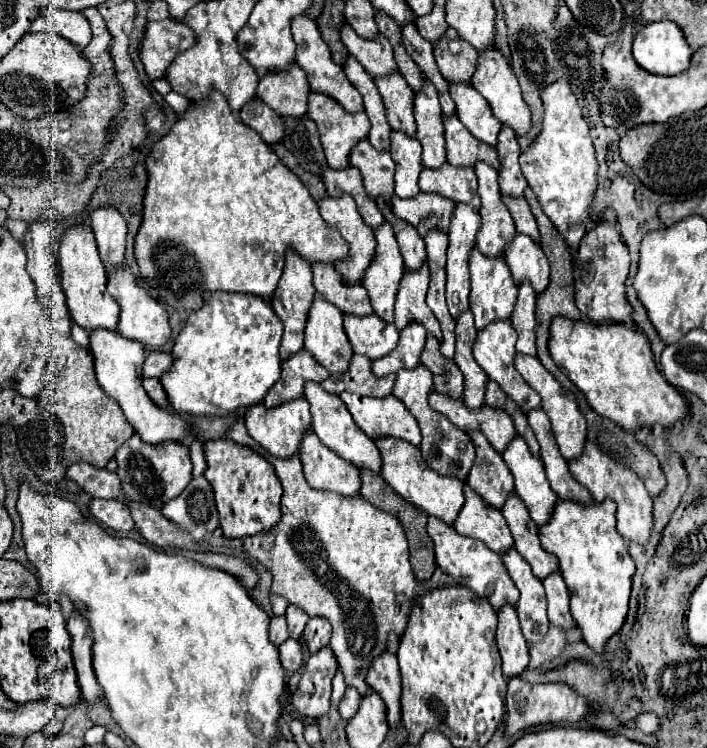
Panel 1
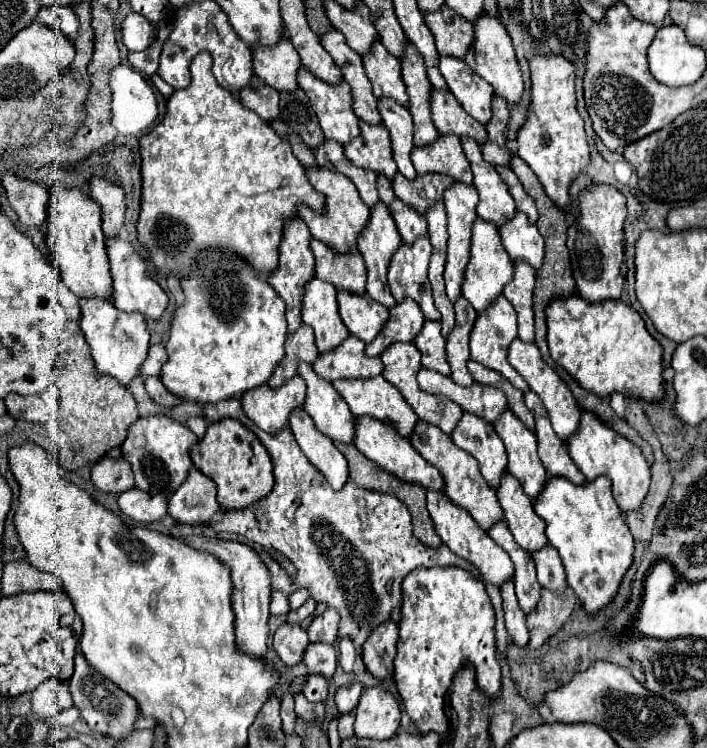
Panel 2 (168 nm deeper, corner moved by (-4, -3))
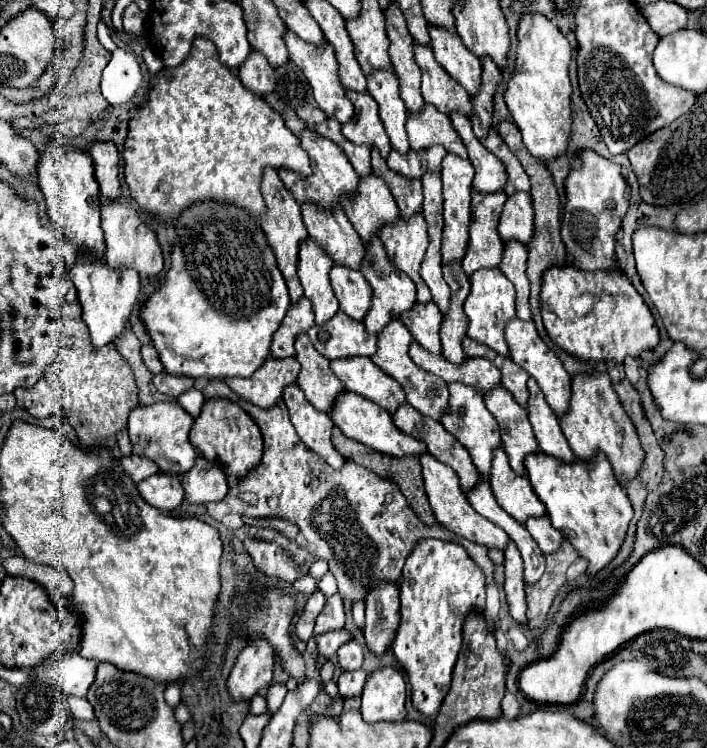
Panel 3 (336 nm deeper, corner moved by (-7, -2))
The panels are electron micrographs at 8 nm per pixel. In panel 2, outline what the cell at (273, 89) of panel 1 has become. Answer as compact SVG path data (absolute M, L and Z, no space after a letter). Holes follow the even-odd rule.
M281 37L273 47L253 47L253 71L277 91L297 87L297 69L301 61L289 37Z

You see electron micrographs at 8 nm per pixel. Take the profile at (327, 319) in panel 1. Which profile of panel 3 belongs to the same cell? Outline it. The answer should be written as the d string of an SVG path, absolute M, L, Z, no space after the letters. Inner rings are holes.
M310 238L300 246L298 258L298 278L304 288L304 296L312 302L316 324L326 326L330 318L338 312L338 302L334 290L330 286L328 272L332 268L332 260L324 250L320 250Z

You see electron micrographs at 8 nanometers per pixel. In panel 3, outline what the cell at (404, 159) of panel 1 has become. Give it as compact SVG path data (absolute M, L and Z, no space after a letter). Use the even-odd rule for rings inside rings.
M378 70L368 78L368 94L378 102L380 118L390 136L390 144L396 152L408 154L408 136L406 136L406 120L408 110L404 100L400 98L400 86L396 74L386 70Z

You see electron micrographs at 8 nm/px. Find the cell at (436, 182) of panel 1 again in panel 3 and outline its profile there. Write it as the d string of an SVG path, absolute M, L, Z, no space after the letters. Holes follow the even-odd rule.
M424 106L420 116L408 116L408 140L410 140L410 148L416 150L426 150L432 146L444 146L448 154L456 154L460 158L468 158L466 148L460 140L460 136L456 134L452 120L442 114L440 110L436 110L434 106Z

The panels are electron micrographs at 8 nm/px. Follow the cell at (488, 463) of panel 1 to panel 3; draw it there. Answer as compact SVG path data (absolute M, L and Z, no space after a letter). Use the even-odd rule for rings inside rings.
M454 382L448 386L448 390L450 390L450 408L442 416L442 426L470 452L472 462L478 468L478 472L488 476L490 468L492 468L492 454L494 454L494 450L498 450L502 446L498 422L484 406L484 398L480 396L480 392L476 392L474 388Z

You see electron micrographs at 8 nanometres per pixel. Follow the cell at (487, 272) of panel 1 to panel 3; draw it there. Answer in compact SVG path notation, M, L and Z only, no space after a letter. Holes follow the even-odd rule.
M472 190L472 222L468 250L462 260L462 268L468 278L482 268L498 268L504 256L504 242L498 236L498 218L506 202L502 192L480 194Z

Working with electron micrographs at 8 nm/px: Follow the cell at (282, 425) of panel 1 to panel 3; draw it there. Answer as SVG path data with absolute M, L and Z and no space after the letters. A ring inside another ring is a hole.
M268 358L264 366L252 374L252 378L230 378L226 384L246 402L268 410L282 400L288 386L296 384L300 374L298 360L274 360Z

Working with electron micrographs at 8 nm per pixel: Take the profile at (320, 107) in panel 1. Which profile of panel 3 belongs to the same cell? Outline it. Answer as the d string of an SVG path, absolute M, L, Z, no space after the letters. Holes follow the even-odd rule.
M286 32L284 34L284 40L286 40L286 46L288 46L288 52L290 52L290 60L296 62L296 66L304 72L306 80L310 82L312 90L314 90L314 98L318 102L318 106L322 108L322 112L326 114L326 118L336 118L338 122L346 124L348 120L352 120L352 114L354 114L354 106L352 102L348 100L346 96L346 90L342 88L340 84L340 78L338 78L338 62L334 58L334 50L328 42L324 42L324 46L312 46L304 40L300 40L294 32Z

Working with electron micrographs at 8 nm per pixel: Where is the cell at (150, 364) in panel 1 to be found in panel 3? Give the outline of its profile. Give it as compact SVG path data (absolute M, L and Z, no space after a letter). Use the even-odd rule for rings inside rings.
M152 344L142 346L142 360L144 360L146 368L148 368L152 374L160 374L160 372L164 370L162 362L158 360L158 352L156 352L156 348L154 348Z

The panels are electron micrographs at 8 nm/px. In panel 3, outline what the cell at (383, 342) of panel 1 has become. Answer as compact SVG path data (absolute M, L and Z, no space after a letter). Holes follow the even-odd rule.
M332 266L330 282L340 302L340 310L352 320L364 322L364 314L368 314L368 308L372 306L372 286L368 286L368 280L362 276L362 272Z

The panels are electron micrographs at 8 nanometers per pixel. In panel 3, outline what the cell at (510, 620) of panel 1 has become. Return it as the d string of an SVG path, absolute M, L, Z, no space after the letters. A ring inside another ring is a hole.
M510 542L504 550L504 592L510 606L510 616L518 624L526 624L526 594L524 594L524 582L522 582L522 558L516 550L516 544Z

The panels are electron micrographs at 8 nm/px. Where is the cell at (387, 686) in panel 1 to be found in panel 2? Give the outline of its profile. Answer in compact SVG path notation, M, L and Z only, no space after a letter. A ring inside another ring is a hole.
M389 619L373 629L373 633L363 643L363 661L365 667L377 679L389 679L393 675L393 659L395 659L395 643L397 643L397 623Z

